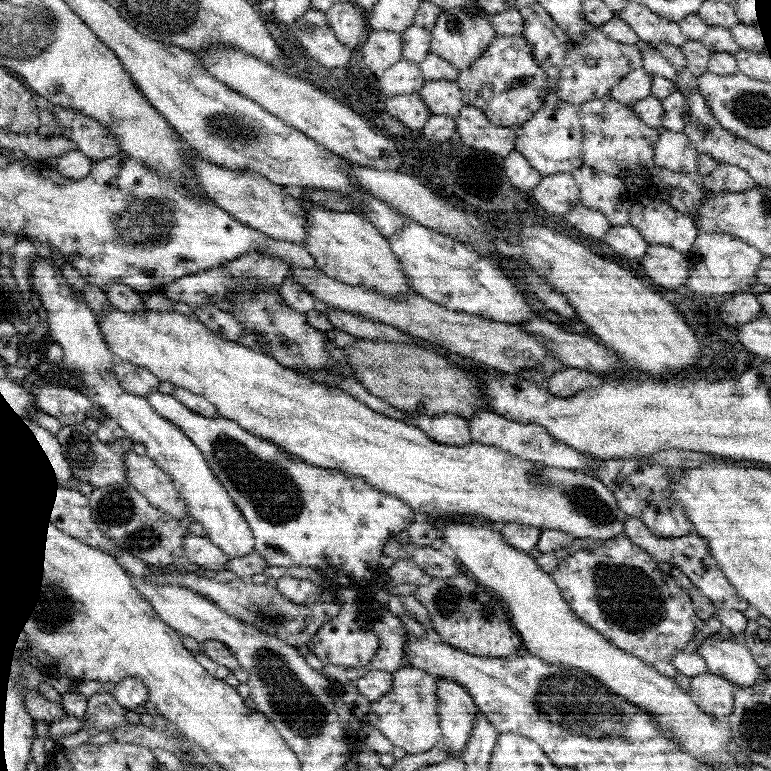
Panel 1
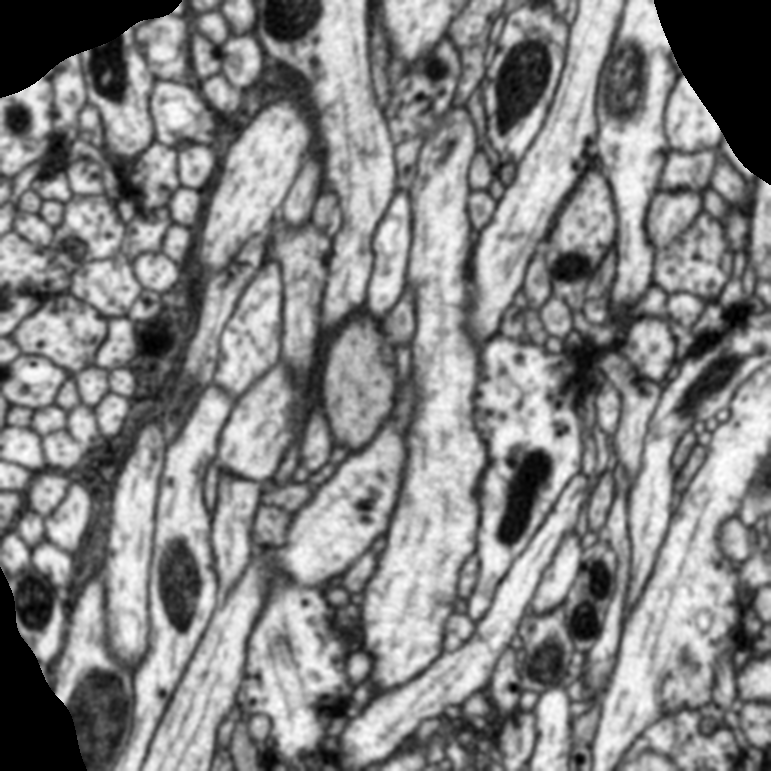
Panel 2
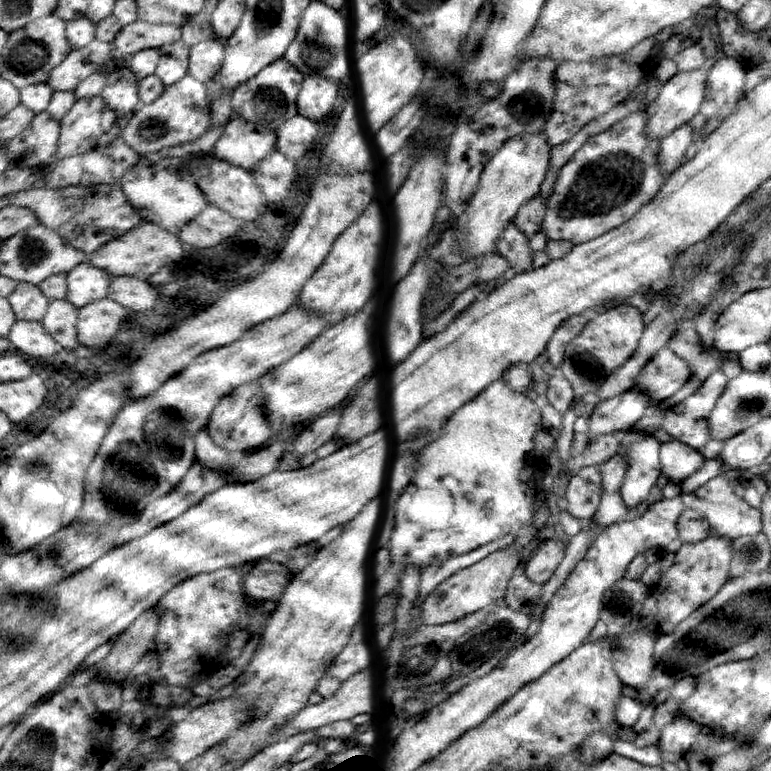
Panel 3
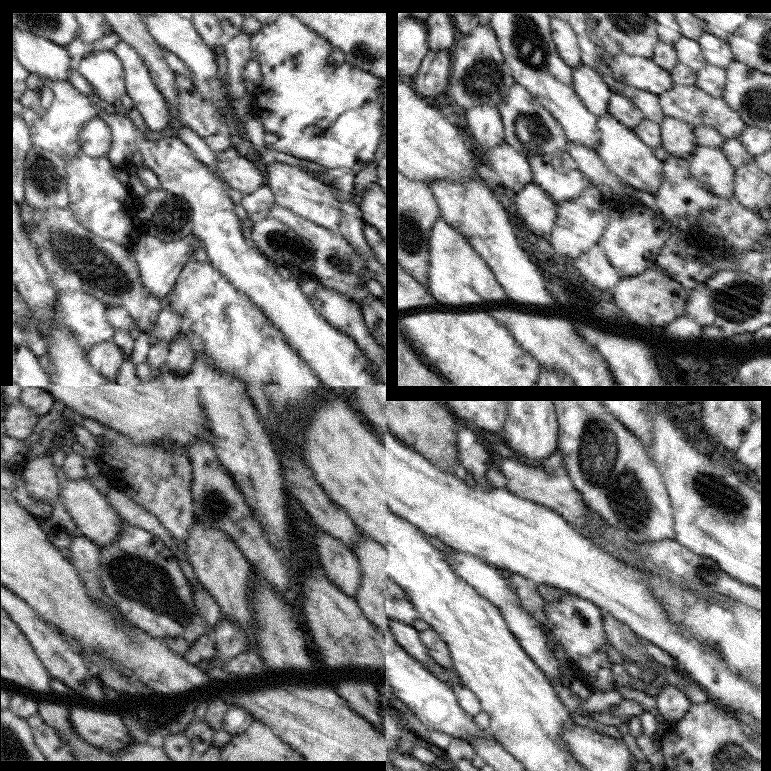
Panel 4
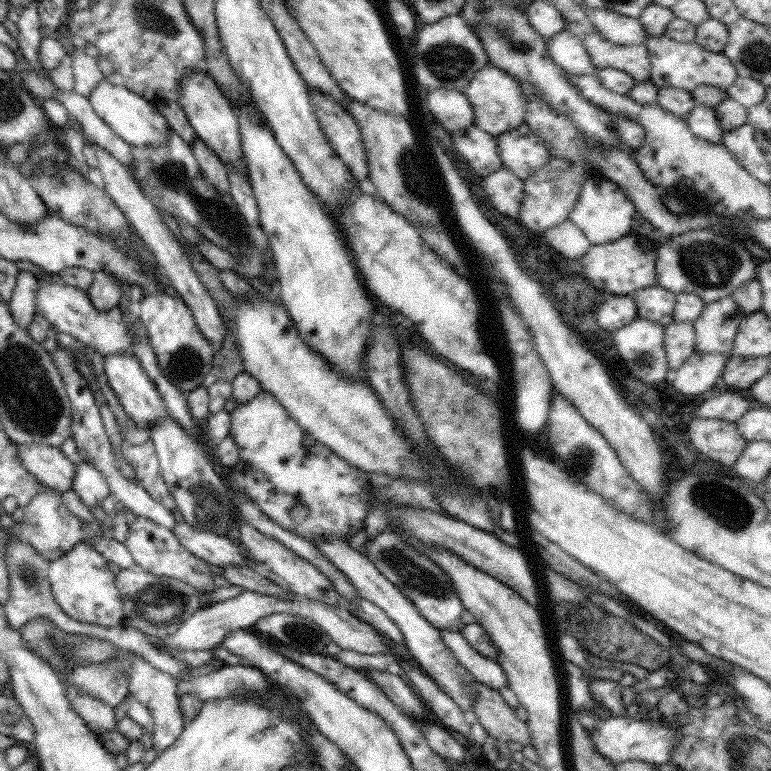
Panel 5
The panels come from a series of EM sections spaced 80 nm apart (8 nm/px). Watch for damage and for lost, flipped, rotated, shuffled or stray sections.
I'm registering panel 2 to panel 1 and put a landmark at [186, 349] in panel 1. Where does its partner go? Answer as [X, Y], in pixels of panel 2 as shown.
[411, 589]

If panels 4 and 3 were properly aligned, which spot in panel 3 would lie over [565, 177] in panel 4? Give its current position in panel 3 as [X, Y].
[237, 144]

